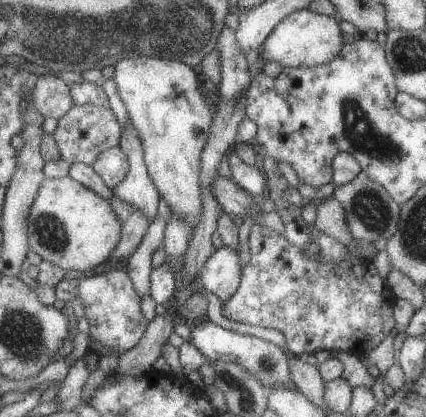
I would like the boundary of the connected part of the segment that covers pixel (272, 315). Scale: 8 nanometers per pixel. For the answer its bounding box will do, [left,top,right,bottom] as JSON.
[221,224,397,356]

